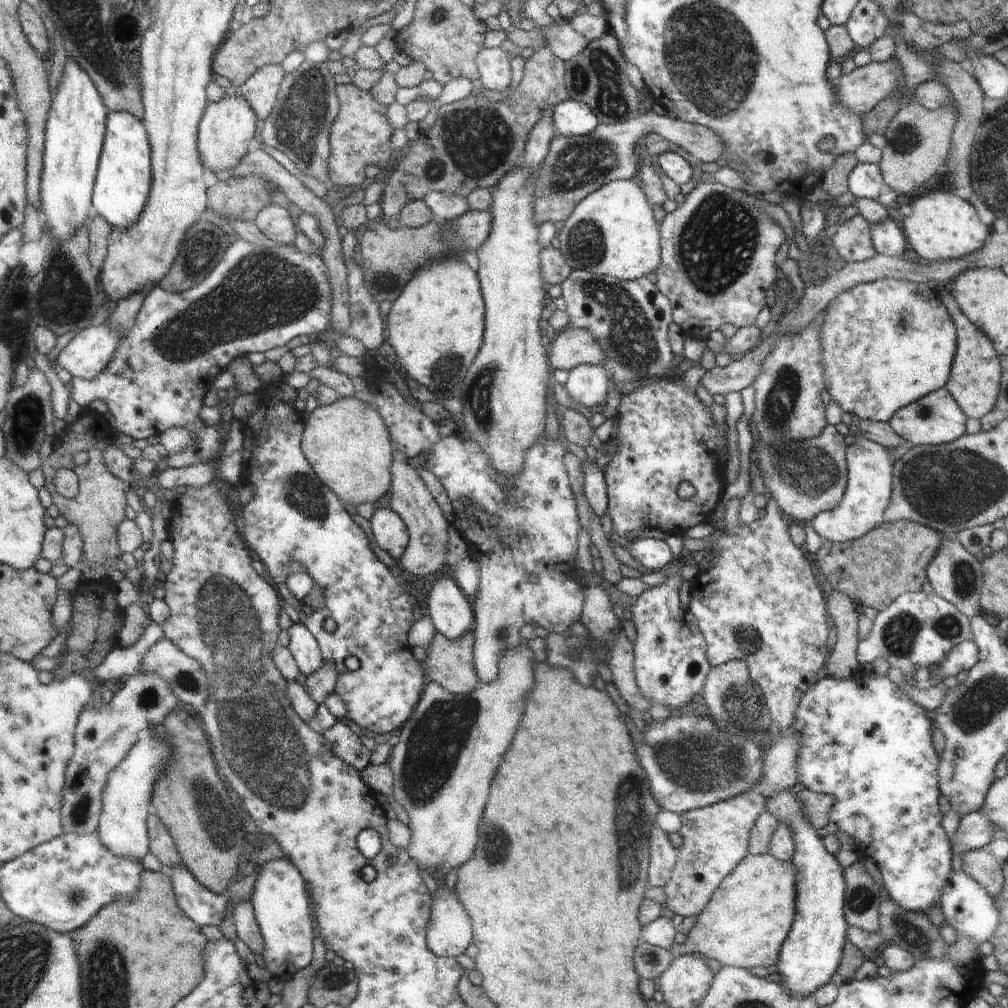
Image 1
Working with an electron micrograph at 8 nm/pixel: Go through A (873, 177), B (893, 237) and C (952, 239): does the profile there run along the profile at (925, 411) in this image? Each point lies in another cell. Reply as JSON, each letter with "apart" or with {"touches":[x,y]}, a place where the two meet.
{"A":"apart","B":"apart","C":"apart"}

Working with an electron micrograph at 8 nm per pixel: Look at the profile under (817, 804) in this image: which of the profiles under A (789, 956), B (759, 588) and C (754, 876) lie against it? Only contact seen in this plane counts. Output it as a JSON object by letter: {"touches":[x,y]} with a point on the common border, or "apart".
{"A":{"touches":[804,812]},"B":"apart","C":"apart"}

